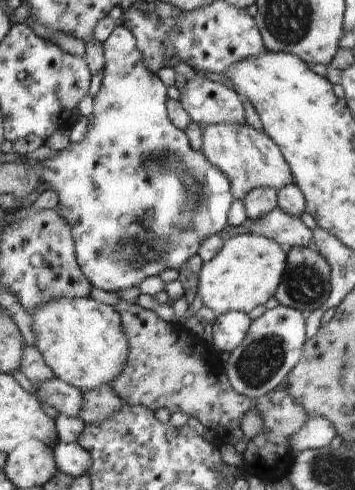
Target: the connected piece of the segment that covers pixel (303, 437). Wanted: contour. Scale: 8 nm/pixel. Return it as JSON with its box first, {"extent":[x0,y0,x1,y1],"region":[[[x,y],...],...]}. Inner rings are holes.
{"extent":[293,417,337,452],"region":[[[312,417],[293,438],[294,449],[301,452],[307,449],[321,449],[329,446],[337,432],[325,417]]]}

